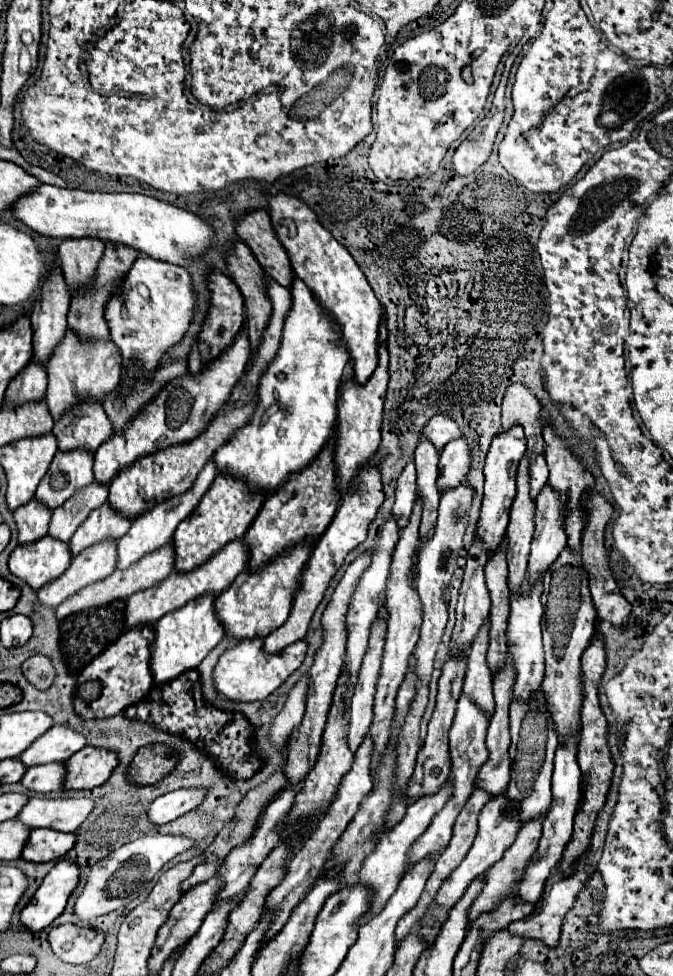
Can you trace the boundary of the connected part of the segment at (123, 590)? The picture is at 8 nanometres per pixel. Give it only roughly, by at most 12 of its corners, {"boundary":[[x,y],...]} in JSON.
{"boundary":[[172,541],[58,605],[58,619],[102,607],[172,573]]}

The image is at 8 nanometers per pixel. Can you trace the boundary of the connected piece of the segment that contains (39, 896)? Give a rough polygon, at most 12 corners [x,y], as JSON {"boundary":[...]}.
{"boundary":[[72,859],[58,861],[20,913],[30,931],[48,927],[80,879]]}

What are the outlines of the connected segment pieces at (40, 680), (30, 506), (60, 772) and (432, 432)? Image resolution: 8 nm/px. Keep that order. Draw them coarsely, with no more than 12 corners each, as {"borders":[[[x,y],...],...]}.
{"borders":[[[34,655],[22,665],[26,679],[48,689],[56,677],[46,655]],[[36,499],[18,507],[14,519],[20,543],[48,533],[52,511]],[[58,763],[28,767],[20,783],[30,791],[62,789],[66,767]],[[442,415],[430,419],[422,431],[438,451],[458,439],[458,425]]]}

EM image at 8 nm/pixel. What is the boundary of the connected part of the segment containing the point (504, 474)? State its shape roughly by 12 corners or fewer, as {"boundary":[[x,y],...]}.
{"boundary":[[522,427],[494,437],[476,537],[492,555],[508,527]]}

